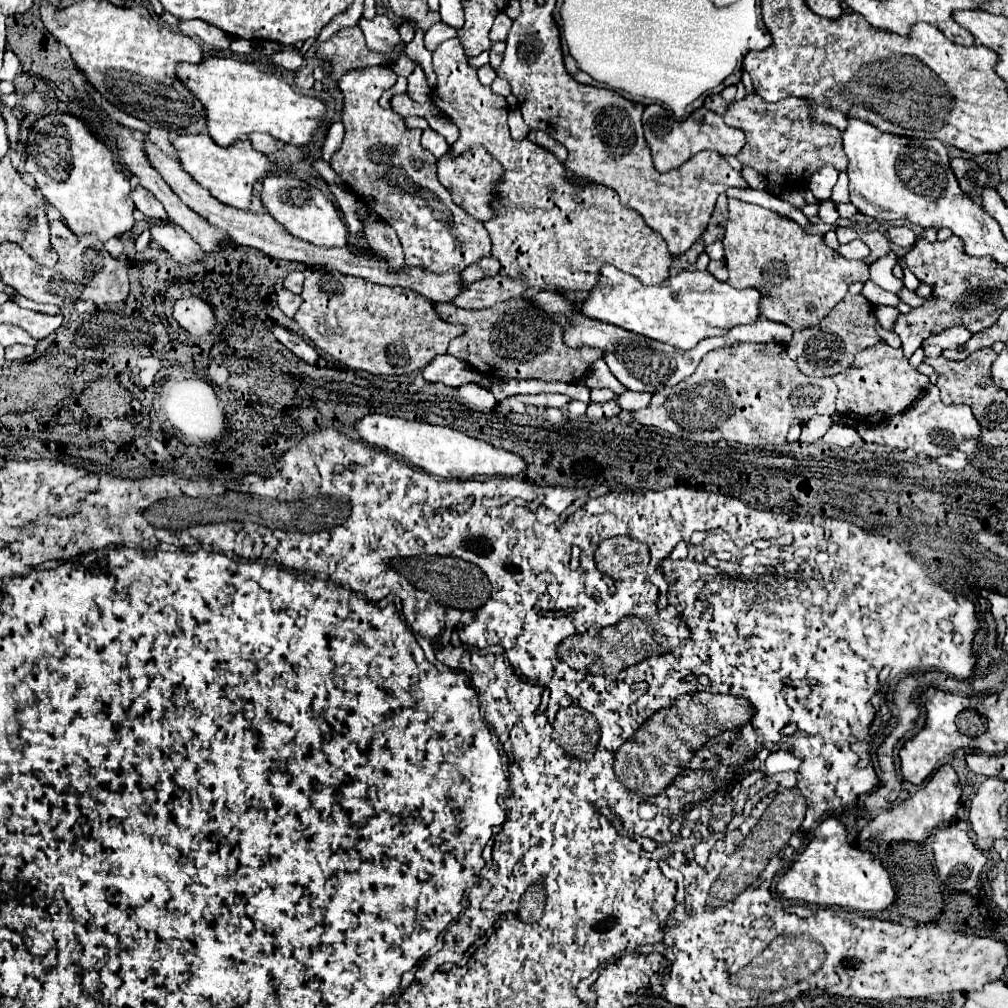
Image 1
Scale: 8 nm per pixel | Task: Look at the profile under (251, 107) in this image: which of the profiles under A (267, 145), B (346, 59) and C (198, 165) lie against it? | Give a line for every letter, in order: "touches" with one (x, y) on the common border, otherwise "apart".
A: touches (264, 133)
B: apart
C: touches (221, 145)

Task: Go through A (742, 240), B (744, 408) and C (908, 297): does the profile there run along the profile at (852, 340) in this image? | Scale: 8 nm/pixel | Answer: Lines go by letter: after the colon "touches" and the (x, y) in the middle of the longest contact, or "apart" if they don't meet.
A: touches (823, 317)
B: touches (800, 369)
C: apart

